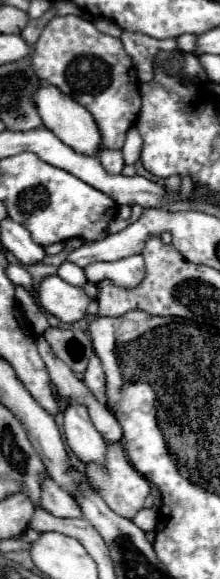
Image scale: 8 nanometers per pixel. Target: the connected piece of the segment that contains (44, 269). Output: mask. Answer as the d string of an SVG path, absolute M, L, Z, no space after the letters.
M43 263L35 264L31 267L31 275L33 277L34 287L38 287L41 280L48 275L56 275L57 267L53 265L45 265Z

